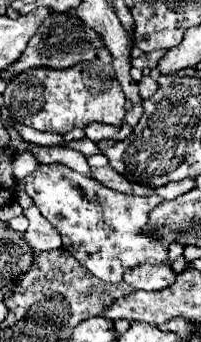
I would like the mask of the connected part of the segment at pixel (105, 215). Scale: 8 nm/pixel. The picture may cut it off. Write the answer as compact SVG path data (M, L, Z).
M58 163L40 165L34 175L26 177L26 193L34 199L40 213L60 231L62 247L102 281L122 283L126 271L142 263L164 265L170 259L168 247L156 233L144 233L150 211L164 201L158 195L138 197L118 193L100 181L74 173L70 167Z

